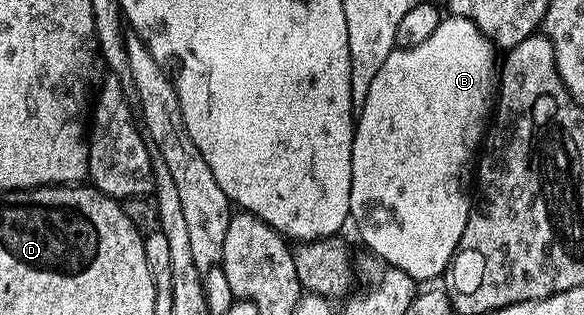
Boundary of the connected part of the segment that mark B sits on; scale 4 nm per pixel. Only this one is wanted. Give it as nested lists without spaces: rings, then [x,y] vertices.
[[[442,17],[439,28],[431,32],[423,44],[415,44],[415,48],[394,48],[391,56],[379,68],[375,80],[371,80],[371,88],[367,91],[367,100],[360,103],[359,113],[355,118],[353,131],[353,147],[351,148],[351,200],[349,216],[352,225],[357,225],[365,246],[373,254],[378,254],[385,261],[386,267],[407,272],[418,283],[425,284],[428,278],[437,278],[448,271],[453,253],[457,250],[459,240],[463,236],[463,228],[467,228],[471,209],[471,183],[475,178],[475,155],[482,145],[495,110],[495,95],[499,90],[499,54],[487,35],[479,32],[477,25],[469,18]]]

